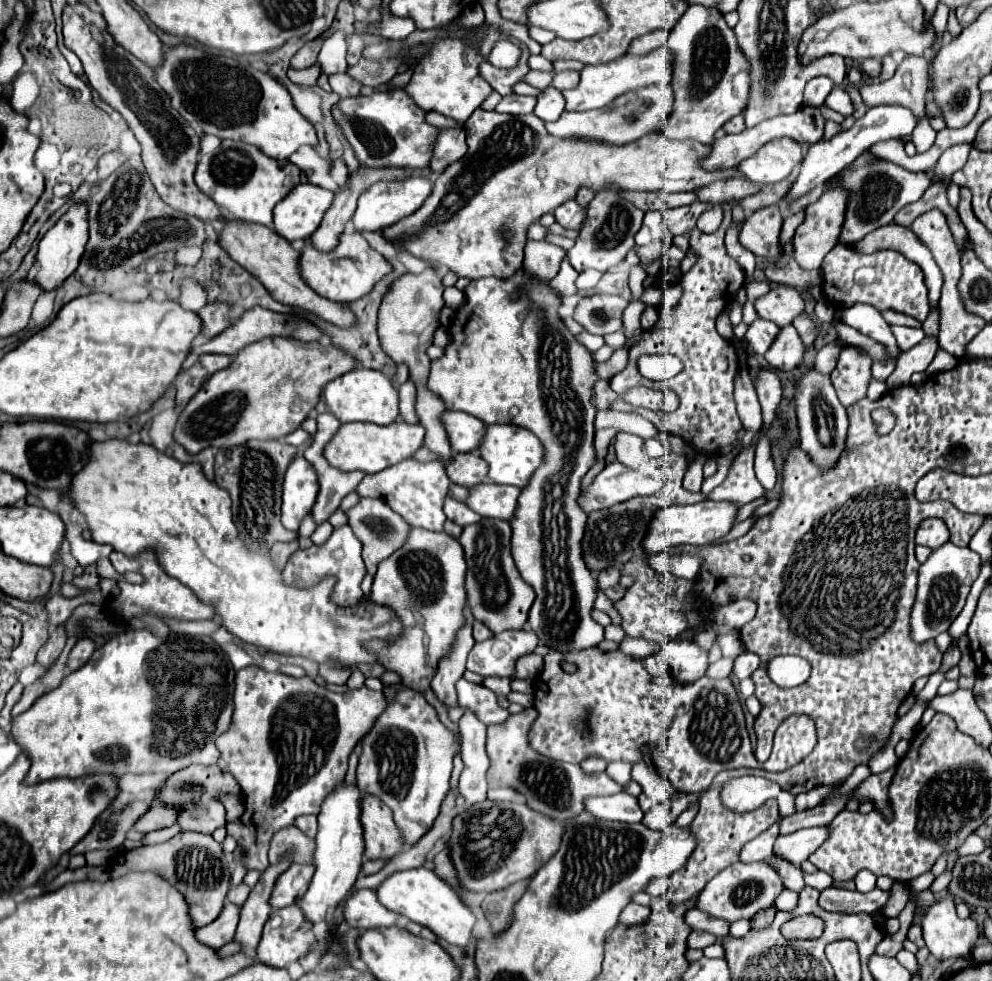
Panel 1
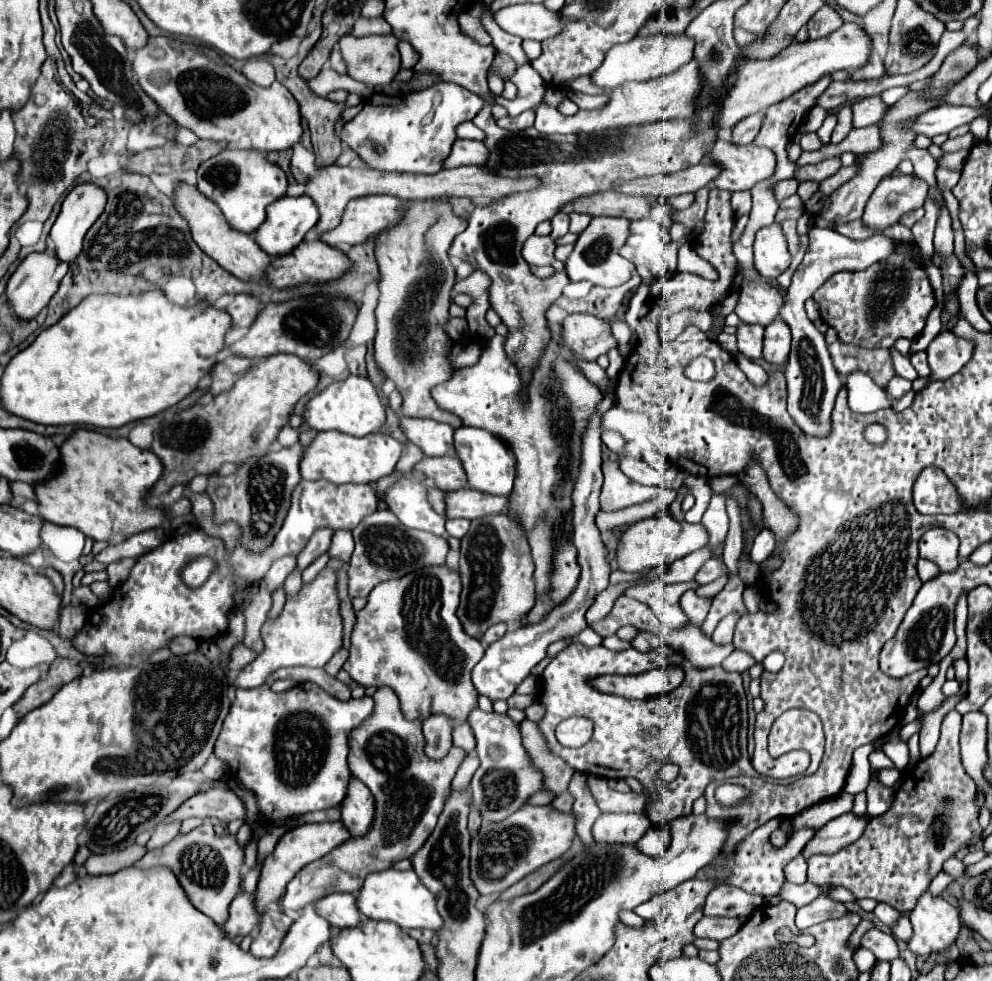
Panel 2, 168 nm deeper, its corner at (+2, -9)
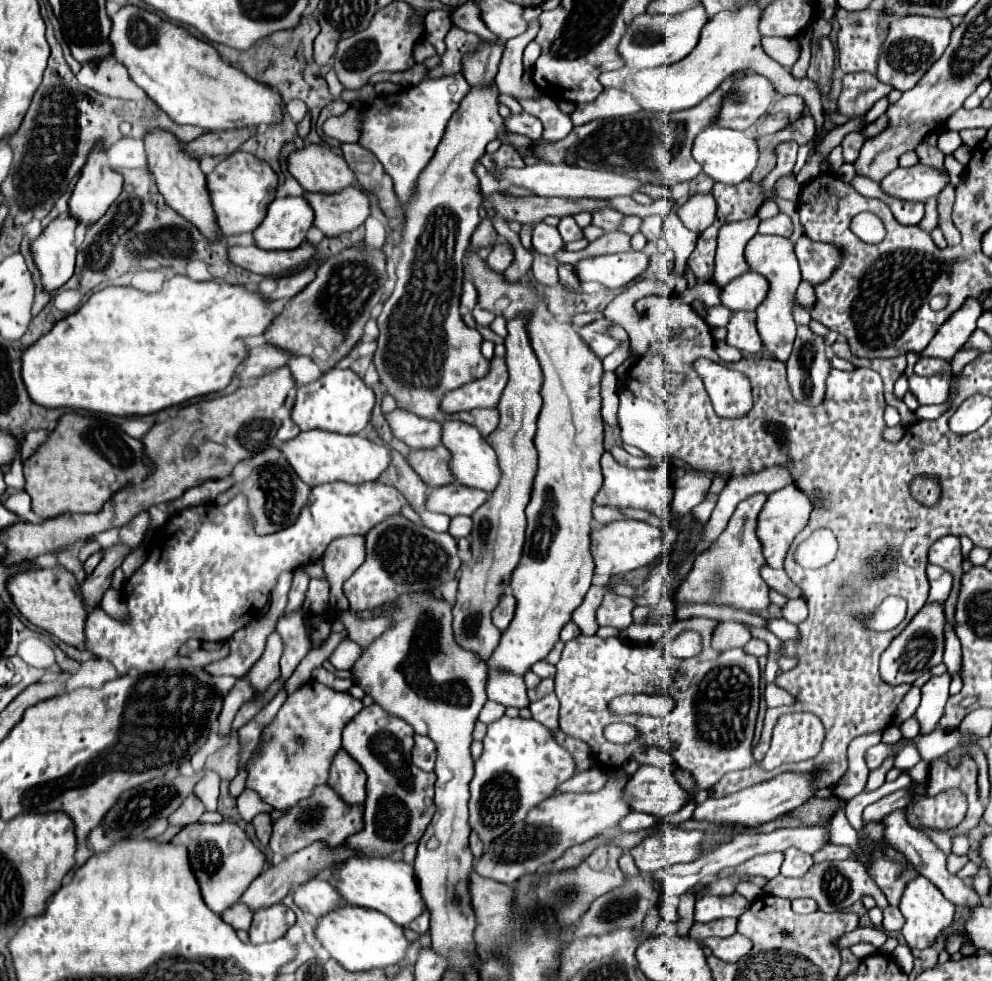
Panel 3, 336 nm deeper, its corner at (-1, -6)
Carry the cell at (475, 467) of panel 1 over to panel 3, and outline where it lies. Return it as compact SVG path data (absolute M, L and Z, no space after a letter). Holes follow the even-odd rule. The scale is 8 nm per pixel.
M438 445L436 449L410 451L408 463L428 487L442 487L454 481L454 475L450 471L450 457L452 455L448 449L444 445Z

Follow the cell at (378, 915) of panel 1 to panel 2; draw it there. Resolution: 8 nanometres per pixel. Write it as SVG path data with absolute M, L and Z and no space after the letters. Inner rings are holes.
M341 892L327 894L321 900L317 900L315 912L335 928L347 928L363 922L363 916L357 910L353 894L341 894Z

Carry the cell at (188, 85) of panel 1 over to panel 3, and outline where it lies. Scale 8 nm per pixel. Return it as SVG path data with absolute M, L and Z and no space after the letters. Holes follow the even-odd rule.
M134 5L120 7L120 11L112 15L110 41L114 47L114 57L126 65L132 81L142 87L148 97L176 123L196 125L206 131L228 131L242 127L270 127L282 123L284 119L284 101L280 99L280 93L276 93L270 85L262 85L260 81L222 61L222 57L212 45L202 39L196 39L184 27L178 27L170 21L162 21L150 11L144 11Z

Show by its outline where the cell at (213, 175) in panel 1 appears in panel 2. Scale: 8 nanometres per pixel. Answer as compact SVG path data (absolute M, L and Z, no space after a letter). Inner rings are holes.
M227 148L199 166L197 188L219 206L231 228L253 234L265 222L265 208L285 196L287 176L277 164L269 162L263 152L243 152Z

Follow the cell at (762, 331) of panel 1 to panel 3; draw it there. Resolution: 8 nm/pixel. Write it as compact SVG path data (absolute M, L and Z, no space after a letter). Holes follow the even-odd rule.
M738 311L732 313L728 323L728 345L740 349L746 355L756 355L762 351L762 339L756 329L756 313L752 311Z

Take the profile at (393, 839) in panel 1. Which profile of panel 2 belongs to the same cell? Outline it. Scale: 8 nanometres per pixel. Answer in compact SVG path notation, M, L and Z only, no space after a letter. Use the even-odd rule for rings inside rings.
M351 776L347 794L341 802L341 822L347 824L351 836L363 836L371 828L373 812L373 794L361 780Z

